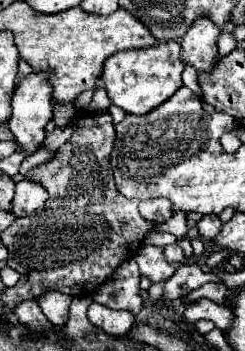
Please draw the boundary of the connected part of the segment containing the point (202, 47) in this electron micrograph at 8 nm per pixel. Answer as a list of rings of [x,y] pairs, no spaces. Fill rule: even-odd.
[[[205,16],[195,20],[195,24],[189,28],[187,36],[181,42],[181,60],[183,64],[189,64],[197,70],[197,74],[209,74],[217,64],[217,38],[219,28],[211,24]]]

